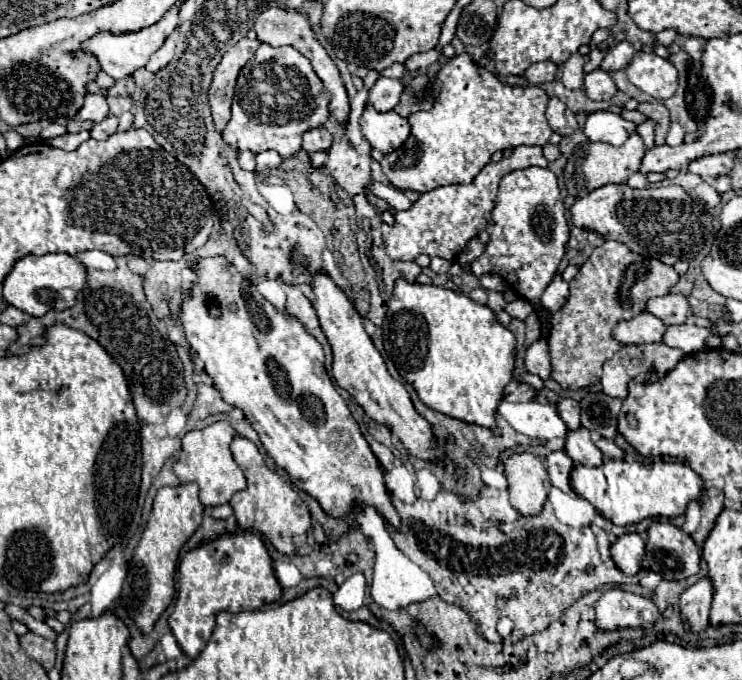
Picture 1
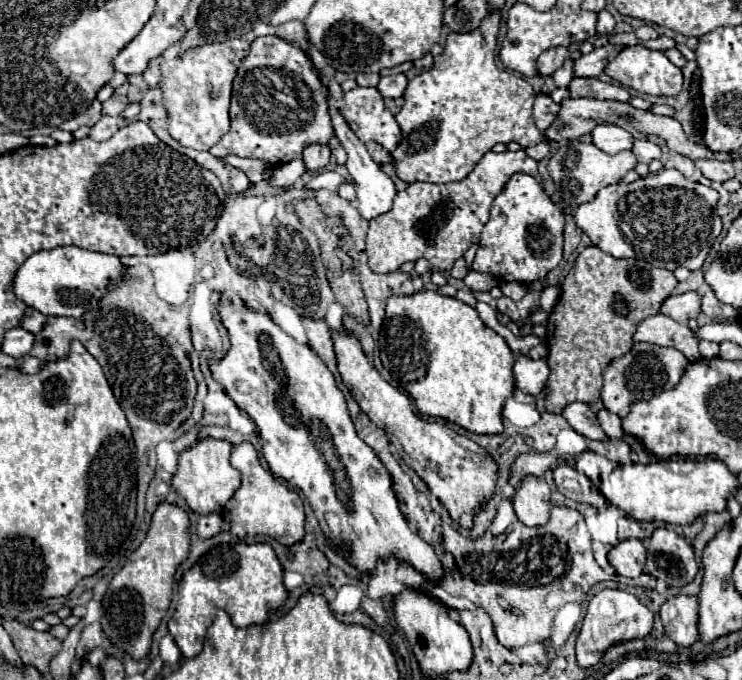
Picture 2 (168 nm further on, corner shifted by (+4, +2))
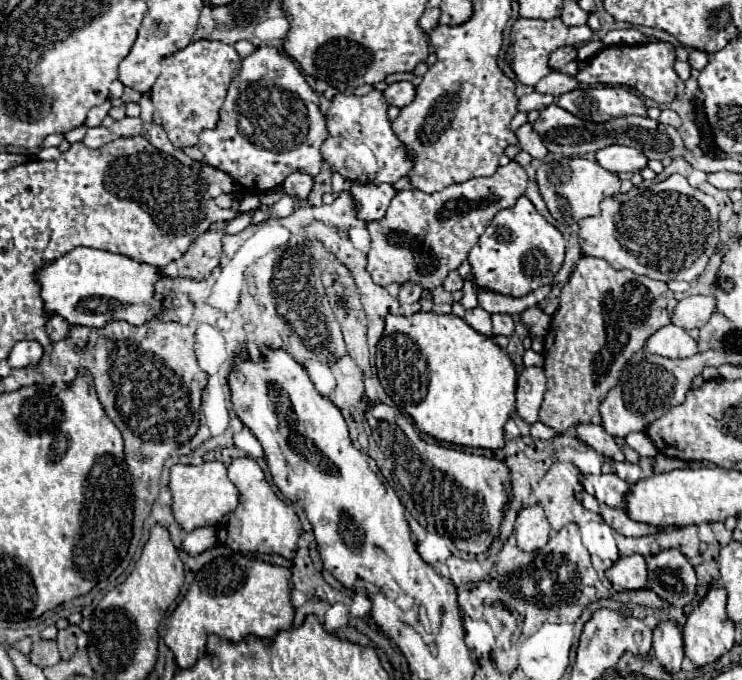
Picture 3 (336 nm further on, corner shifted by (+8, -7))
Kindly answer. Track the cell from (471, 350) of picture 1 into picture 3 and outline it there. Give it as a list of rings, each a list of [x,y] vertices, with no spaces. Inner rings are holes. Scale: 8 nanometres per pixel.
[[[418,311],[410,317],[404,315],[388,315],[386,317],[386,329],[382,339],[378,341],[378,353],[376,353],[376,369],[378,369],[378,377],[382,381],[382,387],[386,389],[386,393],[392,397],[392,401],[406,411],[414,423],[418,425],[418,429],[426,435],[436,437],[438,441],[450,441],[456,445],[466,445],[466,447],[482,447],[482,449],[500,449],[504,445],[504,423],[508,421],[508,417],[516,411],[514,407],[514,393],[516,393],[516,367],[512,363],[512,359],[494,343],[492,337],[486,337],[482,333],[478,333],[474,327],[470,327],[464,319],[456,317],[456,315],[436,315],[432,311]]]

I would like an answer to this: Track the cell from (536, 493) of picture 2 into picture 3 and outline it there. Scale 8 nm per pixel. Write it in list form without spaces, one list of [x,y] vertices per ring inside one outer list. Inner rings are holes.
[[[528,505],[518,513],[514,523],[514,537],[518,547],[524,551],[536,551],[548,543],[550,525],[540,505]]]

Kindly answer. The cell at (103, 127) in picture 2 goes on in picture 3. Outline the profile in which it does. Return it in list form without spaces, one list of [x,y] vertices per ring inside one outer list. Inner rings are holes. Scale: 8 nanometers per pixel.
[[[94,127],[94,129],[88,129],[88,133],[86,133],[86,137],[84,137],[84,145],[86,147],[90,147],[90,149],[100,149],[102,145],[106,145],[106,143],[110,143],[114,139],[114,135],[112,135],[112,131],[110,129],[106,129],[106,127]]]

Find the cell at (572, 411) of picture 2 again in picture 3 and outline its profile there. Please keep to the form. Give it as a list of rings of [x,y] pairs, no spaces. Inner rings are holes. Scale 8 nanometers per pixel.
[[[578,423],[578,425],[576,425],[576,435],[578,435],[578,439],[582,439],[588,447],[596,449],[596,451],[602,453],[604,457],[612,457],[612,455],[616,455],[616,453],[620,451],[620,447],[616,445],[614,437],[608,435],[602,425]]]

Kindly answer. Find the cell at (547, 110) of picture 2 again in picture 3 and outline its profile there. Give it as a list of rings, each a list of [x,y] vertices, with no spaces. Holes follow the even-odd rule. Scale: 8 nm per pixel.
[[[524,123],[518,131],[518,147],[522,151],[528,151],[534,159],[544,159],[548,155],[548,149],[544,147],[544,143],[540,141],[540,135],[534,131],[532,123]]]

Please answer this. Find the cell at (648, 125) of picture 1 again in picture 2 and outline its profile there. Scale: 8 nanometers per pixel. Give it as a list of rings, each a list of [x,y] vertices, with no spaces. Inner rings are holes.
[[[636,140],[634,142],[634,156],[639,163],[648,164],[652,160],[658,160],[662,156],[662,150],[660,146],[648,142],[648,140]]]

